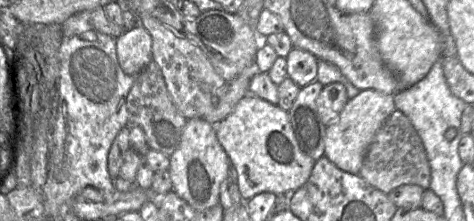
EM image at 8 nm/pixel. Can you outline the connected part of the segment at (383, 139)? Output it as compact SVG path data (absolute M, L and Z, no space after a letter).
M395 109L378 129L366 151L358 175L386 194L405 184L415 184L424 190L429 188L430 167L422 140L401 111Z

